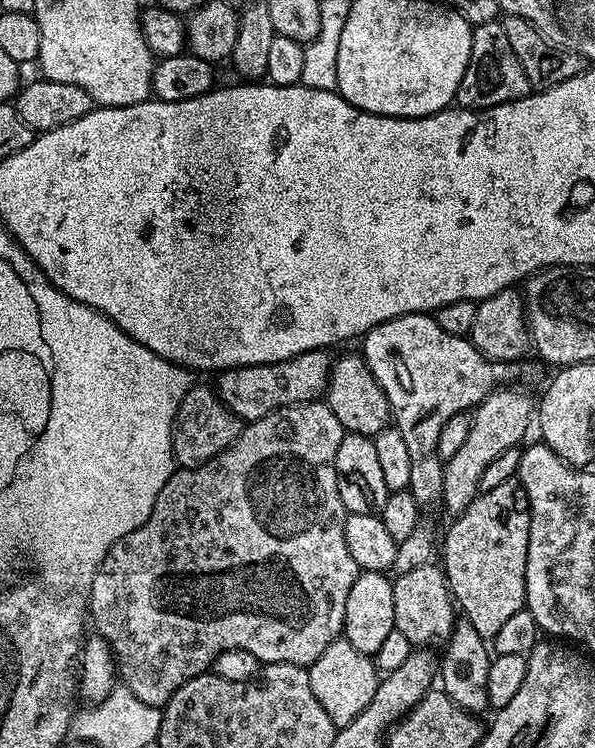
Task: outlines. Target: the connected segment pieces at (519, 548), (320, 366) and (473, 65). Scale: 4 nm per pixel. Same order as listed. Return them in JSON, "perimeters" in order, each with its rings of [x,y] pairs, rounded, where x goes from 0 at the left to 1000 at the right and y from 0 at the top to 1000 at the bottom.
{"perimeters":[[[[867,639],[842,644],[837,650],[830,650],[830,655],[807,658],[803,663],[795,666],[787,679],[773,689],[768,689],[760,698],[761,701],[753,706],[753,713],[743,717],[743,735],[746,730],[743,758],[753,774],[753,786],[760,790],[760,801],[770,809],[771,817],[778,820],[782,825],[792,828],[797,842],[803,842],[807,852],[810,852],[815,858],[824,858],[837,848],[840,838],[845,837],[862,821],[871,821],[874,813],[882,811],[884,741],[887,739],[887,726],[891,725],[891,671],[887,670],[887,656],[874,648],[872,640]]],[[[550,469],[516,471],[474,484],[422,487],[405,492],[380,492],[368,499],[360,523],[370,536],[407,564],[447,559],[469,545],[536,536],[550,525],[558,499],[560,477]]],[[[830,25],[815,32],[798,33],[793,40],[790,83],[780,87],[776,110],[766,115],[765,138],[775,144],[812,147],[864,136],[894,122],[894,111],[884,104],[884,94],[877,94],[877,83],[871,83],[864,66],[850,53],[845,31]]]]}

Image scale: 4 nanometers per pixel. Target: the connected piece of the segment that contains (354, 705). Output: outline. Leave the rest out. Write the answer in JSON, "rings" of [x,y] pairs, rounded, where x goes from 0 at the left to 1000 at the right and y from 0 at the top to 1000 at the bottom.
{"rings":[[[576,853],[555,858],[555,864],[541,869],[541,880],[516,889],[516,896],[528,933],[534,933],[541,949],[555,955],[555,965],[561,965],[568,976],[595,965],[595,960],[602,960],[602,955],[622,944],[642,908],[632,882],[617,872],[595,869],[595,864]]]}

